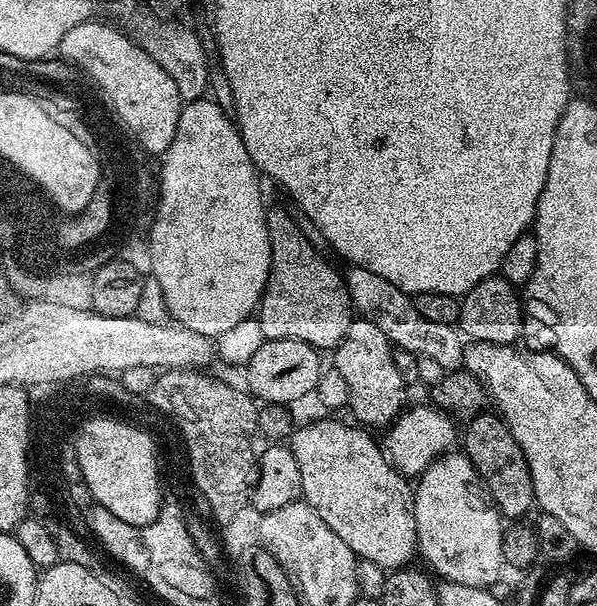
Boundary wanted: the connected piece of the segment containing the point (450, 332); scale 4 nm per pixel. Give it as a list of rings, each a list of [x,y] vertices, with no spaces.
[[[350,265],[347,270],[344,280],[353,312],[363,321],[376,323],[376,327],[384,331],[384,335],[395,349],[412,351],[412,355],[420,359],[432,359],[440,363],[444,371],[457,370],[462,365],[464,338],[454,325],[432,323],[429,319],[424,319],[424,315],[416,311],[413,296],[400,291],[400,287],[388,283],[388,279],[383,279],[381,275],[376,275],[359,265]]]

